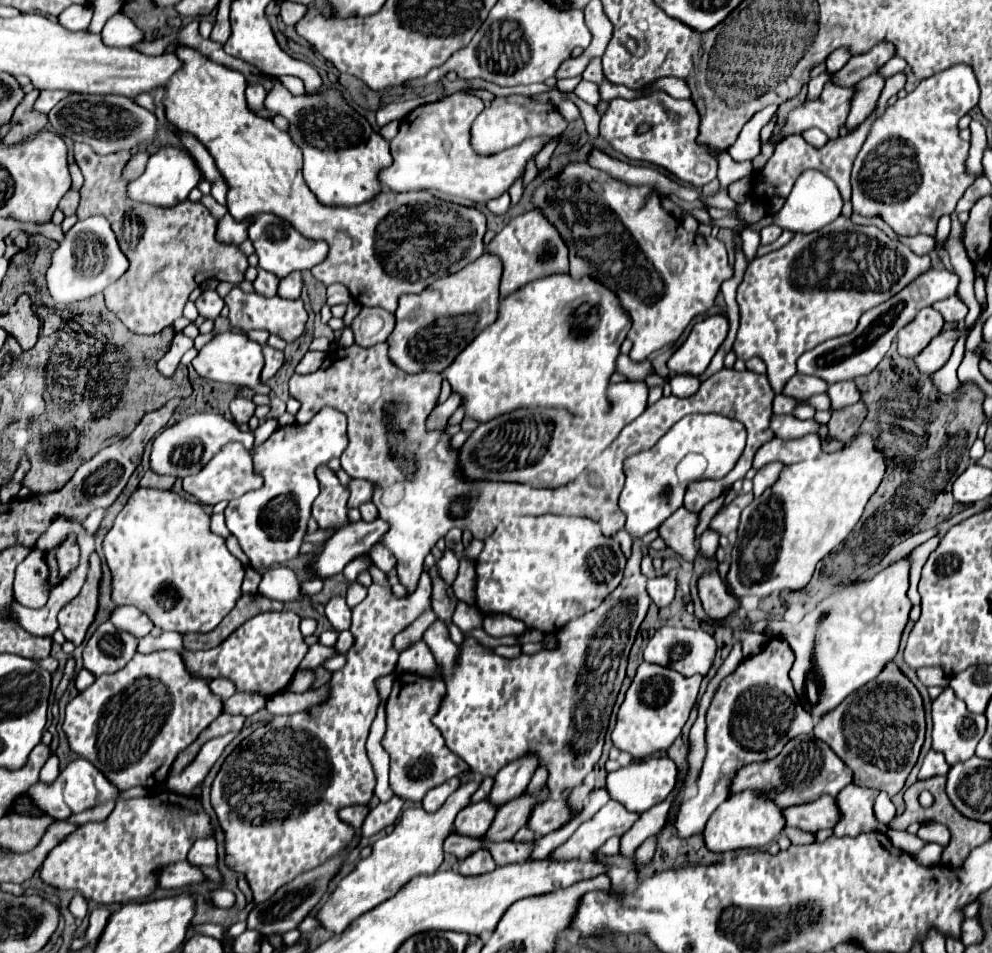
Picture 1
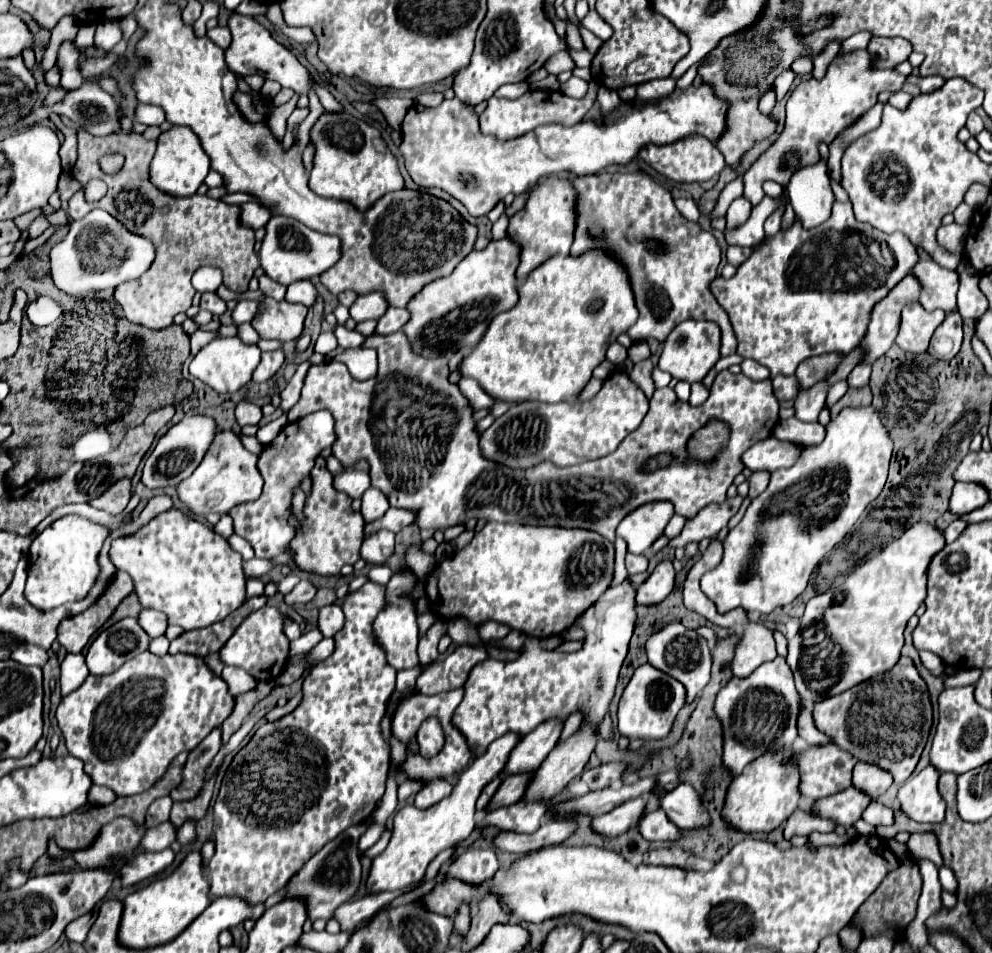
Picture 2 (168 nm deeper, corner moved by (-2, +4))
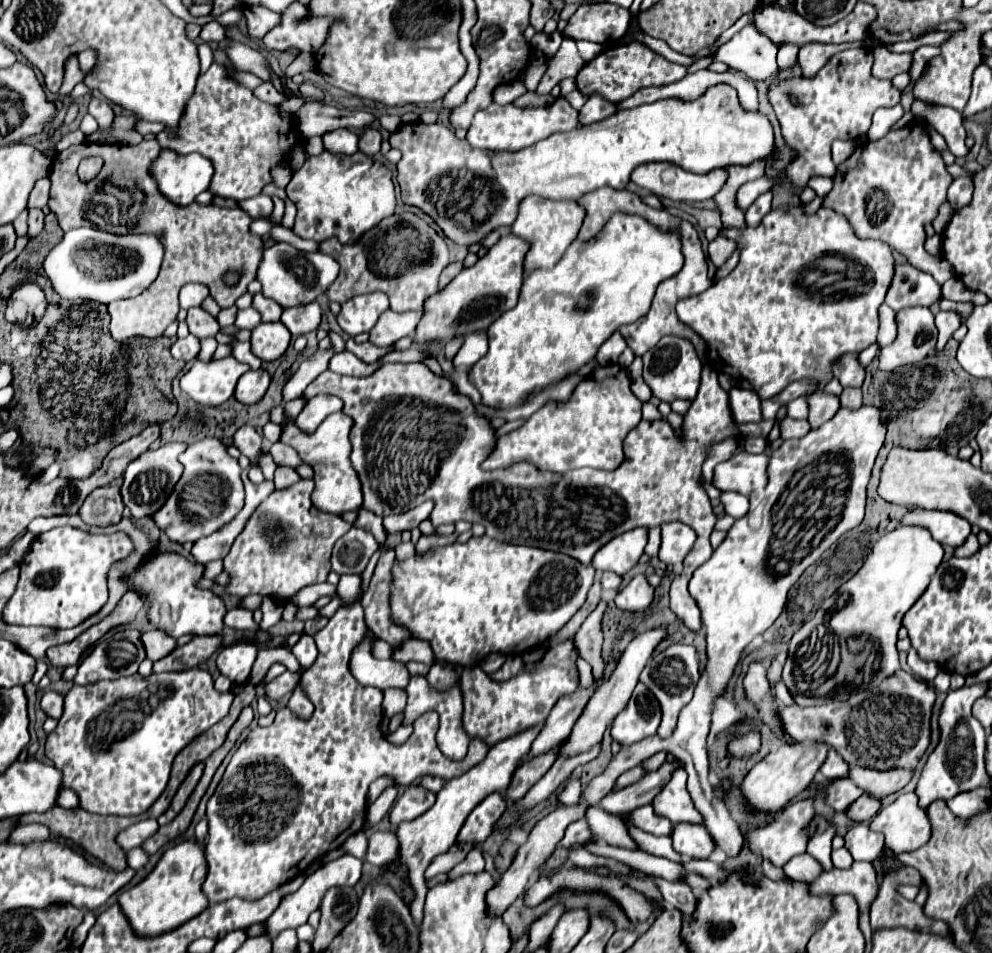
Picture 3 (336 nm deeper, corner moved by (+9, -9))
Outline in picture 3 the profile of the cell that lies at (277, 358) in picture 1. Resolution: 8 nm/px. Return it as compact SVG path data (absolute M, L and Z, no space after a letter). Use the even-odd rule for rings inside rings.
M262 369L248 371L240 377L234 397L244 405L254 405L264 397L268 385L270 385L270 375L266 371Z

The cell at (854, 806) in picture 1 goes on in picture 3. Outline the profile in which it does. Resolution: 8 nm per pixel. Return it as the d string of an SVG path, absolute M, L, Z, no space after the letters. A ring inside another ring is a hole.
M852 767L850 779L858 787L862 787L866 793L874 793L878 797L884 797L884 795L900 791L912 779L912 771L910 769L872 771L872 769L866 769L866 767Z

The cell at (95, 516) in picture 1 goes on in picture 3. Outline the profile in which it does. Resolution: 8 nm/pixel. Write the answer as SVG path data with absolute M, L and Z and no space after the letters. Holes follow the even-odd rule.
M100 487L96 491L92 491L84 505L80 507L80 517L84 523L88 525L116 525L122 519L122 497L120 497L120 487Z

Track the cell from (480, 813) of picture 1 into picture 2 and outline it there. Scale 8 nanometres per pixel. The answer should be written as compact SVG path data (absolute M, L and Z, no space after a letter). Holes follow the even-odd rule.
M515 774L515 776L507 776L499 790L495 792L495 796L489 800L487 804L487 812L493 812L497 808L503 808L503 806L509 806L509 804L515 804L521 800L525 788L527 788L527 782L529 782L529 776L531 774Z

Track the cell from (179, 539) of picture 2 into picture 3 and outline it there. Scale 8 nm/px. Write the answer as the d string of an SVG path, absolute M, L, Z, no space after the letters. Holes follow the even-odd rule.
M156 553L150 555L128 581L140 587L150 599L148 619L154 627L170 633L172 637L182 637L188 633L194 635L216 635L224 627L224 601L212 591L202 591L196 587L196 581L202 577L204 567L186 561L182 555L174 553Z

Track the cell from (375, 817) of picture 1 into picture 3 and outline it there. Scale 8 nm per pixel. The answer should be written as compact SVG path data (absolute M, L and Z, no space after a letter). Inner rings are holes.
M424 775L420 781L422 781L422 785L424 785L426 789L430 789L432 793L438 793L438 791L444 787L444 783L446 783L442 777L436 777L436 775Z

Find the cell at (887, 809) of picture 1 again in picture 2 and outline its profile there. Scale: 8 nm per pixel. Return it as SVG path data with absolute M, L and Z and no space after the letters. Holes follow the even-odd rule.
M871 802L869 806L867 806L867 810L863 812L863 820L865 822L869 822L869 824L873 824L873 826L879 826L879 824L893 824L893 810L891 808L887 808L887 806L883 806L881 802Z

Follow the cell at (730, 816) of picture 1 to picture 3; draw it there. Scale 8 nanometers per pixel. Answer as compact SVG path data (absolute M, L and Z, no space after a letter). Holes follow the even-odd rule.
M792 741L780 745L776 751L766 755L760 763L754 765L754 769L746 775L742 783L742 795L748 801L752 811L772 813L782 809L792 797L800 795L816 777L818 769L826 761L828 745L824 741Z

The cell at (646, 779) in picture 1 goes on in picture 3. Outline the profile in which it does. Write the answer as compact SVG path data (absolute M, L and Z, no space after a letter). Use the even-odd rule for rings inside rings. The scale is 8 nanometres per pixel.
M676 823L672 833L674 849L688 859L708 859L714 851L714 839L702 825Z

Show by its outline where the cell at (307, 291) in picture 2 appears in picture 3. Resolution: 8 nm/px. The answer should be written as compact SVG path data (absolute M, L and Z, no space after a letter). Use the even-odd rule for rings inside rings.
M318 303L300 305L298 309L284 309L280 319L292 335L306 335L310 331L316 331L322 321L322 309Z

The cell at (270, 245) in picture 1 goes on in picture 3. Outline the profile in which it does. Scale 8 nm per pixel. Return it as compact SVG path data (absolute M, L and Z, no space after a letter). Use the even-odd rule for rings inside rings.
M276 243L264 251L262 265L258 269L258 281L262 283L262 295L274 299L284 309L306 305L316 301L338 277L338 263L324 253L302 253L288 243Z

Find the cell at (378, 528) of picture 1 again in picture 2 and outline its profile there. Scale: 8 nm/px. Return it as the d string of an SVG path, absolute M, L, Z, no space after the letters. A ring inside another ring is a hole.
M389 508L385 512L383 518L365 524L363 534L375 534L379 530L391 530L391 532L399 532L401 528L409 526L413 522L413 512L405 512L405 510L397 510L397 508Z

